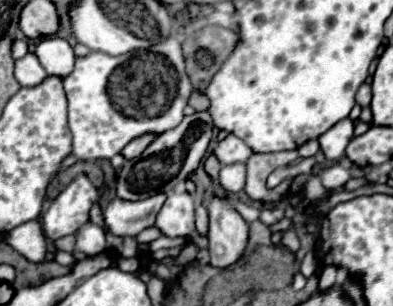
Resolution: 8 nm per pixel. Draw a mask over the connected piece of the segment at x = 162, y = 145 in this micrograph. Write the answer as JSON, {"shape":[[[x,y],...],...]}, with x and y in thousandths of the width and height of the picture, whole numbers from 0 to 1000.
{"shape":[[[499,366],[489,379],[468,379],[468,392],[412,438],[402,438],[387,471],[361,497],[356,516],[321,523],[295,569],[295,634],[310,654],[331,654],[341,634],[387,641],[402,627],[438,627],[458,595],[468,595],[509,536],[514,510],[539,451],[539,386],[529,366]]]}

